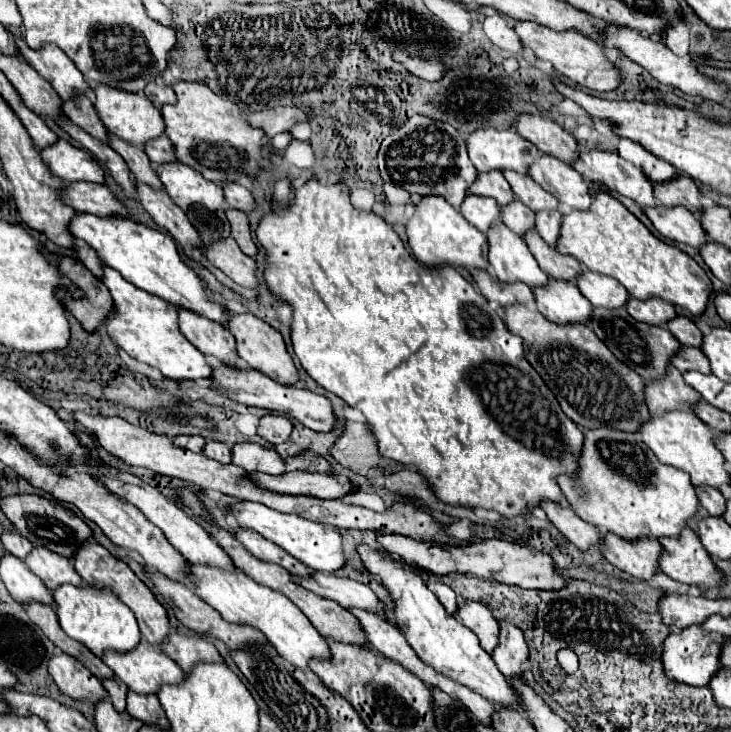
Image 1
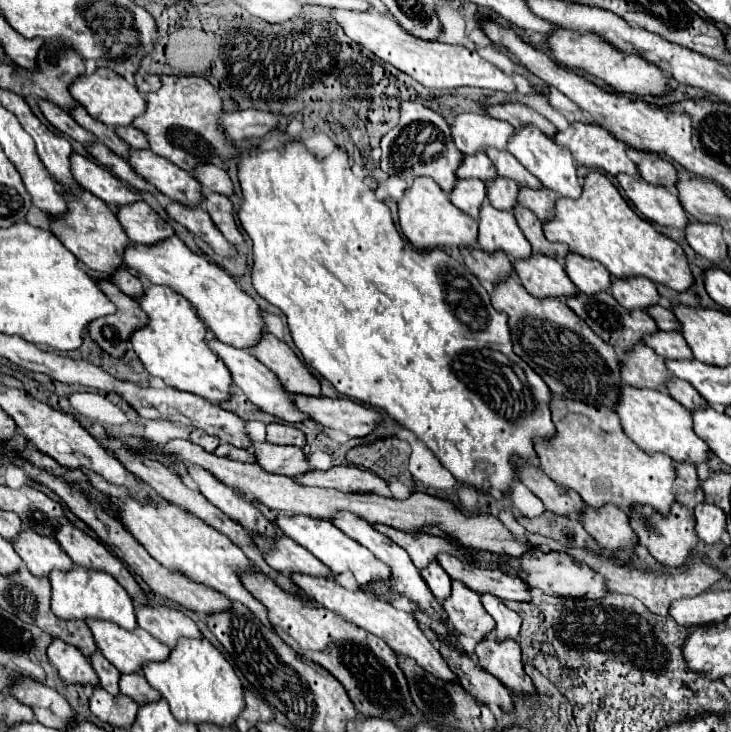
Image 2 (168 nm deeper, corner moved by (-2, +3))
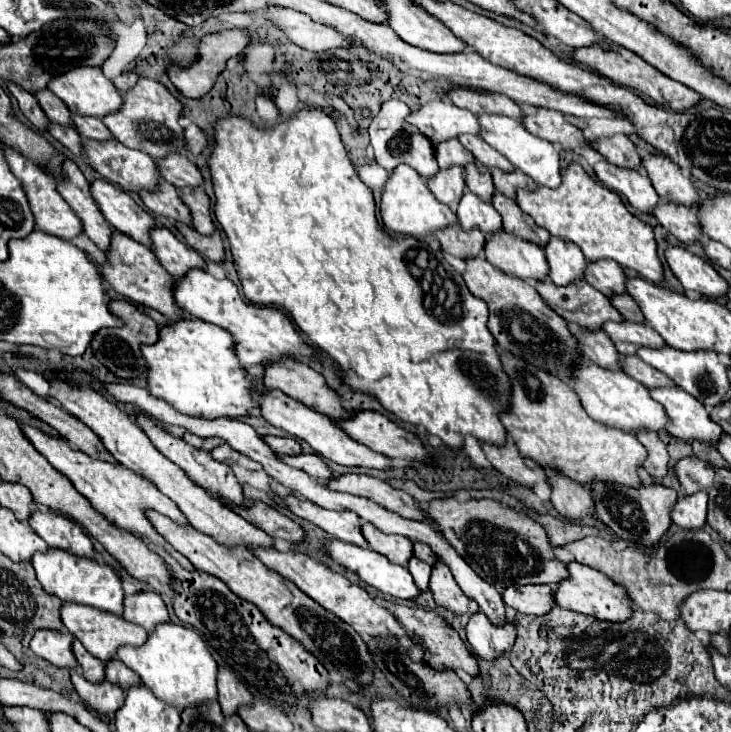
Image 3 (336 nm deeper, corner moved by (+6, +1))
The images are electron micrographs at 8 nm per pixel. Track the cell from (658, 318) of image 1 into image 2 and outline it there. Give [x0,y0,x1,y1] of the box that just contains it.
[611,276,661,310]

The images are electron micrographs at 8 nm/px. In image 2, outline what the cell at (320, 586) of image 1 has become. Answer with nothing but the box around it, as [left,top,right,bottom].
[253,534,333,578]

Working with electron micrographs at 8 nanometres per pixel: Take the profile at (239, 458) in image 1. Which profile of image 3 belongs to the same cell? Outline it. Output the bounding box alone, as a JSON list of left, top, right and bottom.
[279,454,331,480]

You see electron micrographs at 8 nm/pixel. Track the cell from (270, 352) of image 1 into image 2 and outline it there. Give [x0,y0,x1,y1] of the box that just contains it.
[251,332,321,396]

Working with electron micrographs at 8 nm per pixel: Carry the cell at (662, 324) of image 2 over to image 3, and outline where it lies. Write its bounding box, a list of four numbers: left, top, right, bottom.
[611,294,645,322]

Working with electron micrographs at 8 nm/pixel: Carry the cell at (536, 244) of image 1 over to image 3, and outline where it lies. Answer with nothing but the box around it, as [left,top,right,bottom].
[493,192,549,246]

